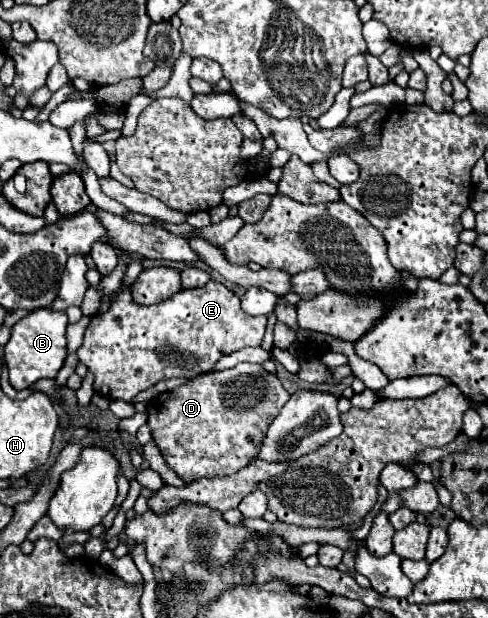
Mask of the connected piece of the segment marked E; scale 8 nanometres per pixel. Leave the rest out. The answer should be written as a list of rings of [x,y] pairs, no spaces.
[[[209,281],[205,287],[197,289],[183,289],[175,297],[161,301],[157,305],[137,305],[133,301],[131,285],[123,287],[111,297],[111,305],[105,313],[97,313],[91,317],[83,345],[77,349],[77,357],[83,365],[87,365],[87,371],[95,375],[93,389],[101,397],[107,399],[123,399],[127,403],[133,401],[133,397],[151,385],[171,379],[171,377],[195,377],[201,373],[207,373],[215,367],[215,363],[233,351],[239,351],[243,347],[257,347],[263,341],[267,317],[253,317],[247,315],[239,307],[237,295],[227,289],[219,281]]]

